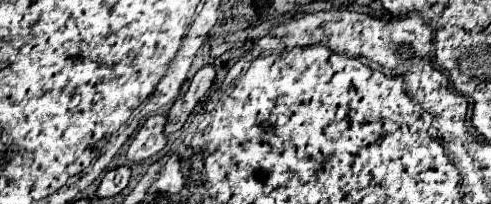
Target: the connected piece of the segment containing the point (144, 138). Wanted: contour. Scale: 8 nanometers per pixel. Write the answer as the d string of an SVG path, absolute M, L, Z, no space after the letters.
M166 113L152 115L142 123L142 127L132 135L132 141L128 145L126 151L128 161L142 161L164 149L166 145L166 137L162 133L164 121L166 121Z

